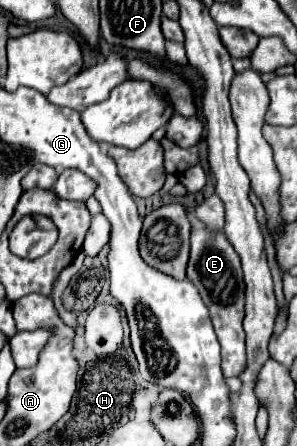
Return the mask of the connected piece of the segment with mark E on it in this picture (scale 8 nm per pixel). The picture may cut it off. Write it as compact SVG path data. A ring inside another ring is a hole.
M193 228L191 232L191 258L187 266L187 276L199 290L203 302L209 308L213 328L217 340L221 344L221 358L223 358L223 374L227 378L239 376L245 366L245 332L243 332L243 310L245 310L245 282L241 276L241 262L229 240L223 232L213 232L207 228Z

